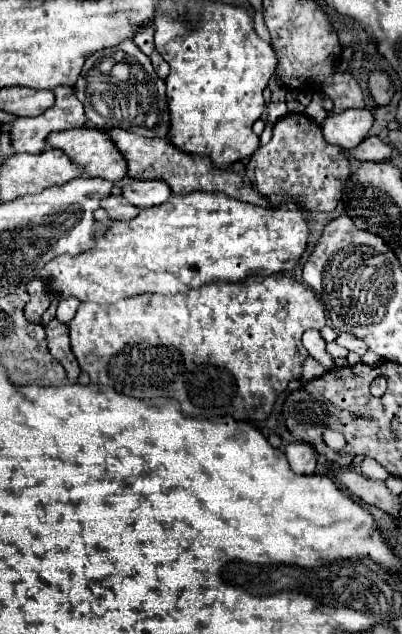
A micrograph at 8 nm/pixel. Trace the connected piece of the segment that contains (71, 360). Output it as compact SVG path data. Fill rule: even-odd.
M51 320L47 326L45 326L45 332L47 332L47 342L49 342L49 350L51 354L63 364L63 368L67 370L67 380L71 384L77 382L77 376L79 376L79 364L77 364L77 358L75 354L71 352L71 346L69 346L69 328L67 324L61 324L57 320Z

